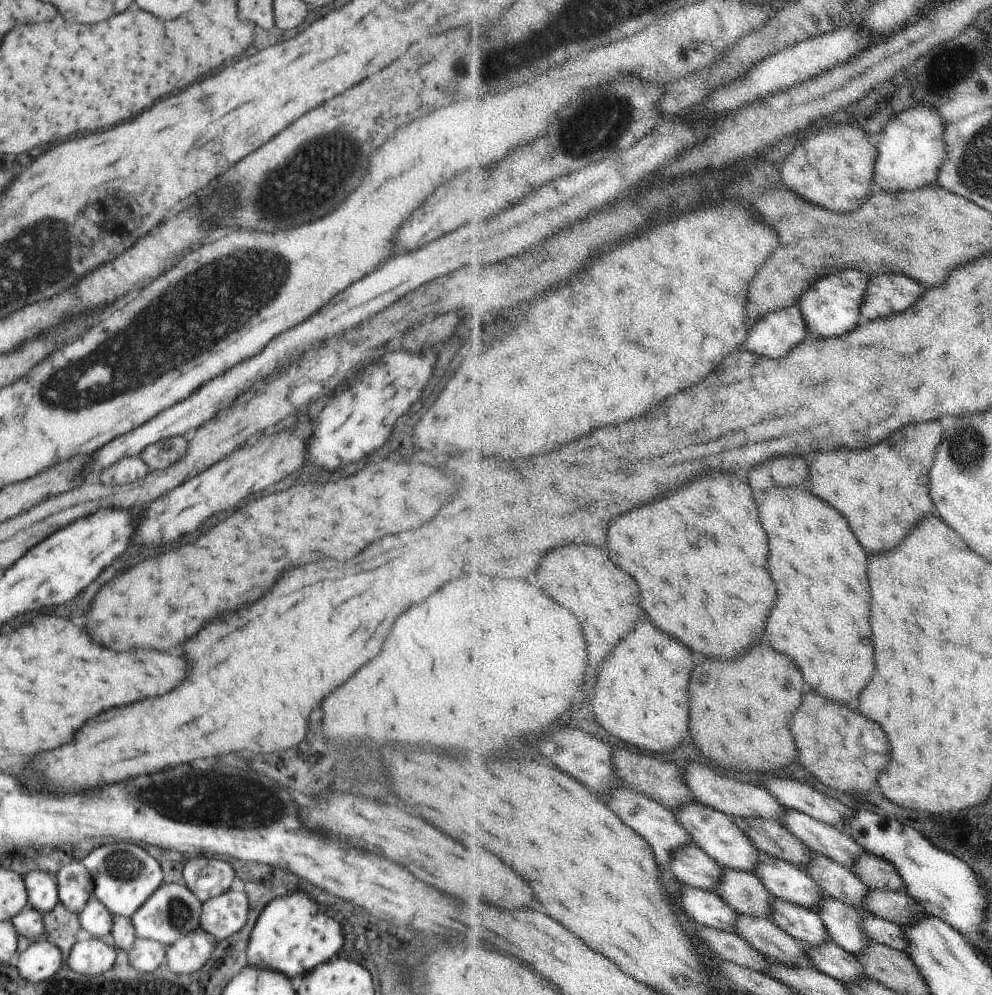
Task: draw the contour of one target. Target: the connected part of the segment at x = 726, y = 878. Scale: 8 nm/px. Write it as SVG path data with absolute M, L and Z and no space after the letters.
M724 866L723 875L717 884L718 893L736 912L740 915L750 915L755 917L768 917L772 912L772 903L776 898L770 894L762 879L754 872L738 870Z

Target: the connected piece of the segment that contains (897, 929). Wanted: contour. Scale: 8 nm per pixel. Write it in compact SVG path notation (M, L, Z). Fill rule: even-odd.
M867 914L864 916L861 925L871 940L884 943L896 950L909 954L909 943L904 936L903 928L899 924L874 914Z

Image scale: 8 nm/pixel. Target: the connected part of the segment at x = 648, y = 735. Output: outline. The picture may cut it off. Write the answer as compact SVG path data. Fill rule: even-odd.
M644 616L636 630L630 632L616 650L606 658L598 674L598 696L594 698L596 706L596 722L599 722L612 735L633 744L643 752L658 755L659 752L670 752L685 744L690 732L690 682L692 672L696 668L694 652L688 644L670 636L668 632L654 626L654 622Z

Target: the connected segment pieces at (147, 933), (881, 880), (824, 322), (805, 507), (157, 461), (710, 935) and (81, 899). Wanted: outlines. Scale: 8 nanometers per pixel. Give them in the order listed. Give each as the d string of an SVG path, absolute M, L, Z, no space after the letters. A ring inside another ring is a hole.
M164 883L134 912L131 922L137 938L155 940L169 946L178 938L200 927L201 907L200 900L185 885Z
M870 853L858 858L852 870L870 889L900 891L905 890L907 886L892 862Z
M844 269L838 274L827 276L819 280L799 300L798 304L804 313L804 318L810 326L810 330L816 336L832 338L832 336L846 336L852 330L858 328L862 318L862 306L864 298L873 276L860 269Z
M776 486L770 488L766 492L766 498L760 506L762 512L762 524L766 524L766 530L770 532L772 538L772 558L770 558L770 570L774 574L774 580L778 584L778 604L770 616L770 626L768 626L768 638L774 644L774 648L778 648L778 652L786 652L790 656L794 656L794 660L798 660L798 664L802 664L802 670L806 672L806 680L810 686L814 686L814 690L822 692L824 696L830 696L834 700L842 700L842 702L854 702L856 698L860 698L860 694L868 688L868 684L874 680L876 676L876 642L874 642L874 630L872 630L872 588L870 588L870 578L868 578L868 552L864 550L864 546L860 544L856 532L850 526L850 518L840 512L838 508L834 508L832 504L828 504L826 500L822 500L820 496L816 496L812 490L798 486L798 488L784 488L784 486Z
M187 437L164 439L144 448L139 458L148 466L149 471L164 470L178 462L188 448Z
M698 926L696 936L702 940L702 944L716 950L716 954L720 954L722 958L738 962L738 964L753 968L758 972L767 974L769 966L774 961L765 957L738 933L708 928L708 926Z
M80 861L62 866L54 873L59 902L66 910L79 913L93 894L93 879Z

